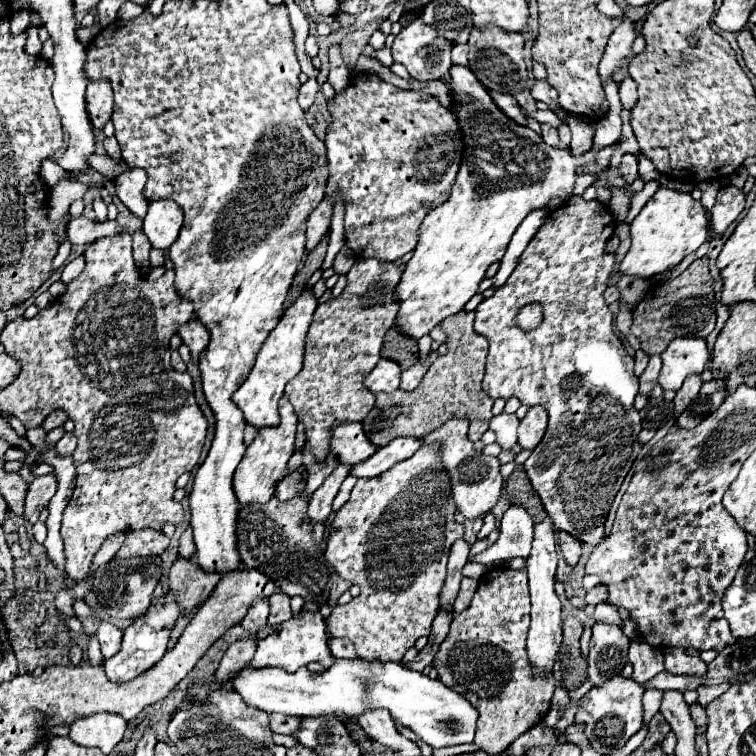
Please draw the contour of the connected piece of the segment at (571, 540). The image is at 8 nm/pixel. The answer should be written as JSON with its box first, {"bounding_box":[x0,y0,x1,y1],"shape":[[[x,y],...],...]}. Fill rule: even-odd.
{"bounding_box":[558,532,582,566],"shape":[[[560,532],[558,538],[560,538],[560,550],[564,560],[568,562],[568,566],[576,566],[582,556],[582,544],[574,536],[568,536],[566,532]]]}

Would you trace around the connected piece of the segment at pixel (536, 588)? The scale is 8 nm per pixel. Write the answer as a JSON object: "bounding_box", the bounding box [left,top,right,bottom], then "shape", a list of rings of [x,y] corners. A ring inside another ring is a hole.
{"bounding_box":[526,516,562,674],"shape":[[[546,516],[534,528],[532,552],[526,560],[526,570],[528,570],[528,580],[530,580],[530,598],[532,598],[532,624],[530,624],[530,632],[528,632],[528,658],[530,658],[536,674],[552,670],[556,650],[562,642],[560,600],[554,592],[554,574],[556,574],[556,562],[558,562],[556,538],[554,536],[556,536],[556,532],[554,532],[552,518]]]}

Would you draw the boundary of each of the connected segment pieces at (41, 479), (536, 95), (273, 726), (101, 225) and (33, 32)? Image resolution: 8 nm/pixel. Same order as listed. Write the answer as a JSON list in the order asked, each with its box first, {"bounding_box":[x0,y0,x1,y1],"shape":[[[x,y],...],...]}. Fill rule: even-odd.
[{"bounding_box":[24,474,58,524],"shape":[[[54,474],[48,476],[36,476],[32,480],[32,484],[28,486],[28,494],[26,494],[26,508],[24,508],[24,520],[28,524],[36,524],[40,512],[48,506],[50,498],[54,496],[58,488],[58,482],[54,478]]]},{"bounding_box":[532,80,558,106],"shape":[[[536,80],[534,82],[534,86],[532,86],[532,98],[540,100],[540,102],[546,102],[548,106],[556,104],[556,100],[558,100],[556,90],[546,80]]]},{"bounding_box":[270,714,300,734],"shape":[[[270,714],[270,730],[278,734],[292,734],[300,728],[300,718],[286,714]]]},{"bounding_box":[68,216,118,244],"shape":[[[86,216],[80,218],[72,218],[70,228],[68,228],[68,238],[72,244],[92,244],[94,240],[98,240],[102,234],[118,234],[116,222],[106,220],[106,222],[98,222],[98,220],[90,220]]]},{"bounding_box":[24,26,42,54],"shape":[[[28,26],[26,28],[26,46],[24,46],[30,54],[40,54],[40,50],[42,50],[42,42],[40,42],[40,38],[38,38],[38,28],[34,28],[34,26]]]}]

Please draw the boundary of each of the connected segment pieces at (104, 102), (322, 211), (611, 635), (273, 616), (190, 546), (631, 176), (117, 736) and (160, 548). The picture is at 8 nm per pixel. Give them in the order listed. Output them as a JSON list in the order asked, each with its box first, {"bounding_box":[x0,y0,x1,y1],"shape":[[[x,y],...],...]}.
[{"bounding_box":[86,80,112,130],"shape":[[[106,80],[90,82],[86,88],[86,112],[96,130],[102,130],[112,116],[112,86]]]},{"bounding_box":[306,200,332,250],"shape":[[[322,200],[318,208],[308,218],[308,230],[306,230],[306,250],[312,250],[320,244],[320,240],[330,232],[330,220],[332,220],[332,204],[328,200]]]},{"bounding_box":[588,622,630,686],"shape":[[[606,622],[594,624],[588,654],[588,678],[592,686],[622,672],[628,662],[628,646],[630,640],[618,626]]]},{"bounding_box":[268,592,292,628],"shape":[[[276,592],[270,596],[270,616],[268,616],[268,626],[276,628],[278,624],[282,624],[284,620],[288,620],[292,616],[290,610],[290,598],[284,592]]]},{"bounding_box":[178,530,194,558],"shape":[[[184,530],[182,534],[182,540],[180,540],[180,548],[178,548],[178,556],[182,558],[190,558],[194,554],[194,540],[192,540],[192,530]]]},{"bounding_box":[620,154,638,184],"shape":[[[624,154],[620,162],[620,174],[624,176],[626,184],[632,184],[638,176],[638,158],[634,154]]]},{"bounding_box":[70,714,128,754],"shape":[[[92,714],[78,718],[70,726],[70,738],[82,746],[96,746],[104,754],[110,754],[122,740],[128,722],[120,714]]]},{"bounding_box":[116,530,170,558],"shape":[[[134,530],[126,534],[126,540],[116,554],[116,558],[130,558],[130,556],[150,556],[162,554],[170,544],[170,538],[160,530]]]}]

